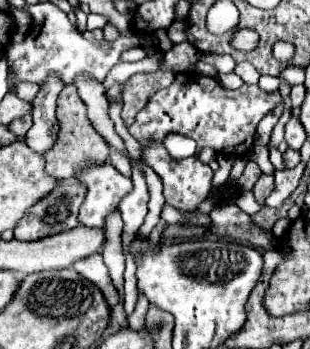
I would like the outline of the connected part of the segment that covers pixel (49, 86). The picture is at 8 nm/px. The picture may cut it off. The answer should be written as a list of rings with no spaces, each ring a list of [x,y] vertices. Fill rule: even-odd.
[[[52,73],[40,87],[40,93],[36,95],[32,107],[34,107],[34,125],[24,135],[26,145],[36,149],[38,153],[46,153],[52,147],[52,141],[56,141],[58,125],[56,125],[56,99],[62,91],[60,79]]]

